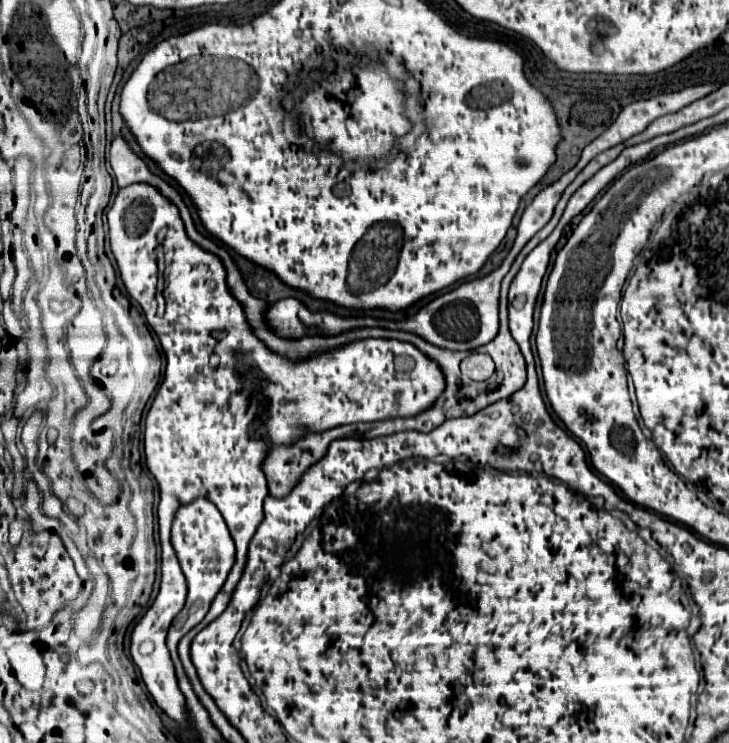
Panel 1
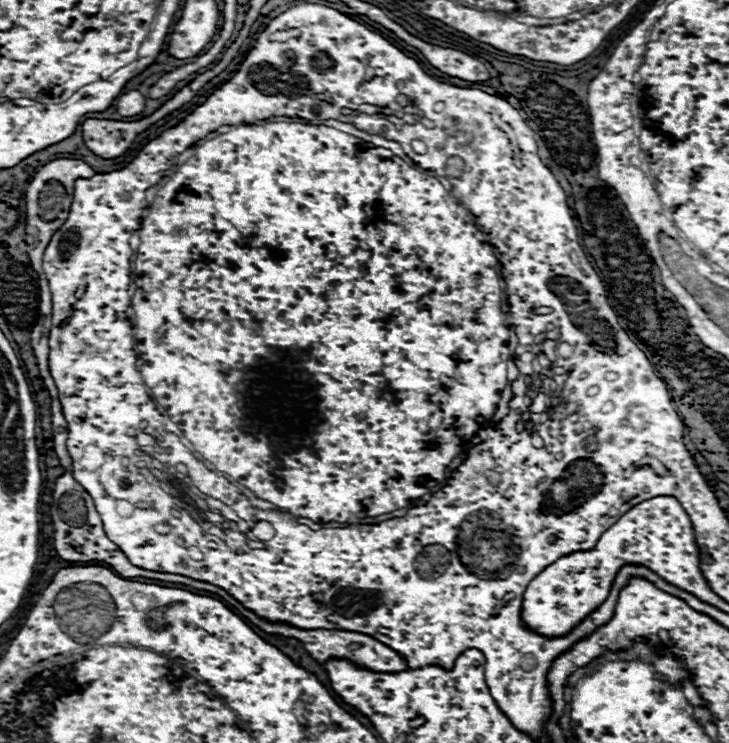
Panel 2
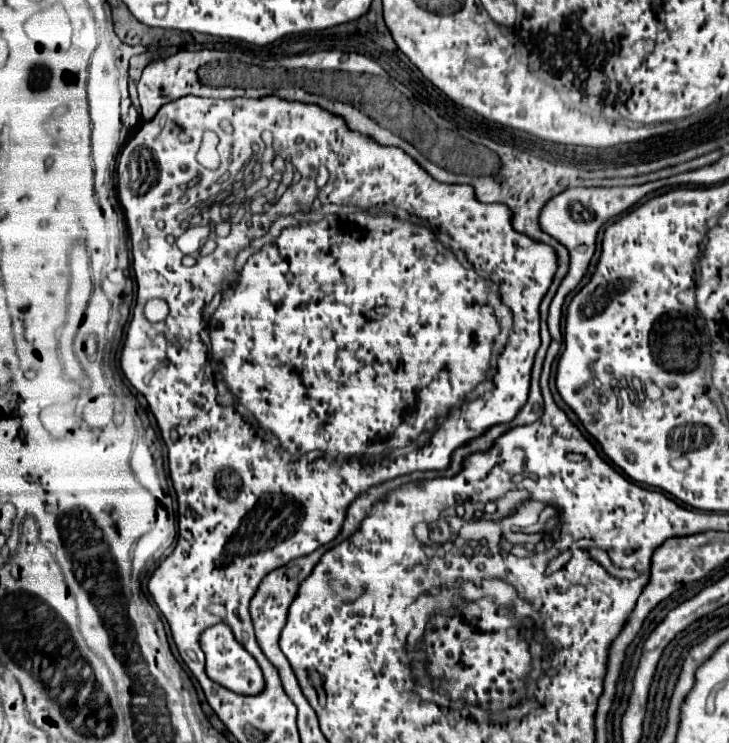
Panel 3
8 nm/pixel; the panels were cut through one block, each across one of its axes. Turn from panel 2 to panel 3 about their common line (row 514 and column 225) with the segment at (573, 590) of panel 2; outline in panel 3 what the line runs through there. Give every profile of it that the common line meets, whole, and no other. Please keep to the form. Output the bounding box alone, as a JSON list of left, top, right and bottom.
[200,624,264,696]

